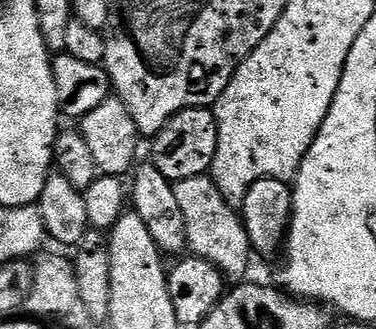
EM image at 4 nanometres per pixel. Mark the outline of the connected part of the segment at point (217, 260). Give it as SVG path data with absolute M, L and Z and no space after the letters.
M209 175L187 177L187 181L174 183L173 192L179 201L179 209L183 209L183 225L188 250L196 258L205 259L219 268L226 280L244 280L248 276L245 274L249 271L251 248L245 221L241 218L238 208L226 201Z

